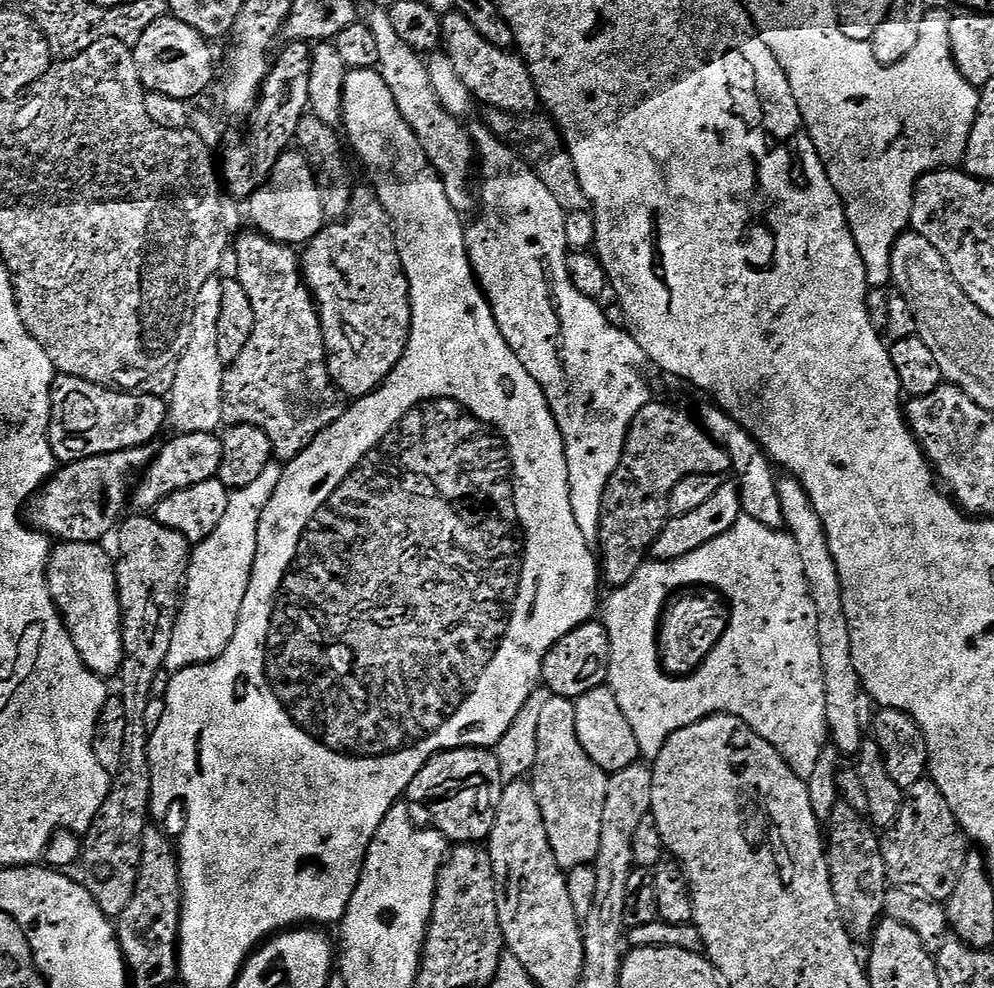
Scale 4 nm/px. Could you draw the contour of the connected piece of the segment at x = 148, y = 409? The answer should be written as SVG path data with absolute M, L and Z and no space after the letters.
M63 374L52 385L52 409L48 419L48 444L61 465L102 454L150 444L166 428L166 404L156 396L140 396L136 390L113 390Z

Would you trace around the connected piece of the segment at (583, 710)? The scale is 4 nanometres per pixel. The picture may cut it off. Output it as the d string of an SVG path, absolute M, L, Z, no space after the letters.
M599 686L581 694L574 700L571 709L574 740L580 743L585 757L593 760L604 772L615 774L624 772L635 760L641 759L638 742L634 738L634 730L630 730L630 722L622 714L611 688Z

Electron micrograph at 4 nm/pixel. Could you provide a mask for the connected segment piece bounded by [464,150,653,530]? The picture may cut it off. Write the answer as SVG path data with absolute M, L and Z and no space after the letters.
M511 150L504 152L488 152L484 156L484 177L480 180L480 196L478 192L478 208L480 204L480 213L476 216L476 221L467 225L464 234L464 245L468 248L468 262L472 268L472 275L475 277L476 284L479 285L483 297L487 300L487 305L491 309L491 315L495 320L496 326L500 331L502 338L512 348L512 352L522 362L522 366L533 376L540 384L545 398L548 400L548 408L552 411L552 416L556 420L556 425L560 431L560 437L564 439L564 454L568 465L568 483L570 485L570 499L572 502L572 512L576 516L576 521L581 530L599 529L600 527L600 503L604 487L608 477L612 475L614 469L620 465L620 457L625 455L624 439L628 436L628 427L633 427L638 410L646 406L653 399L652 392L648 389L648 384L644 381L644 376L636 367L640 360L645 359L644 351L638 346L638 342L623 327L615 328L610 321L604 317L604 312L599 307L597 301L586 298L574 290L574 286L568 277L566 270L566 258L570 251L568 245L568 232L564 229L564 219L566 213L562 206L558 206L558 198L550 194L546 182L538 178L538 174L533 172L527 164L518 162L518 157Z

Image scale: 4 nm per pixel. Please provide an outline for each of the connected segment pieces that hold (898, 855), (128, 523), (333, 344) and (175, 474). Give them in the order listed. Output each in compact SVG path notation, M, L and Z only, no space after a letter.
M918 778L907 785L904 801L890 825L893 832L883 834L880 845L882 868L896 871L896 884L918 886L935 900L947 902L954 894L958 874L970 851L970 841L961 830L956 815L950 810L942 790L930 778Z
M125 515L114 529L114 567L122 631L124 636L132 636L132 624L140 624L140 636L144 636L144 632L156 632L156 640L160 640L164 628L168 628L170 635L174 634L186 583L190 545L187 538L162 526L151 515L136 515L140 516Z
M353 187L350 211L343 220L328 222L321 227L320 232L302 248L302 275L308 286L308 291L314 297L316 311L320 318L320 329L324 339L324 354L328 361L328 373L333 384L340 389L345 397L359 398L368 396L384 383L384 379L392 373L394 366L400 361L404 348L408 345L408 332L412 329L412 307L408 301L408 279L404 277L404 267L400 265L400 255L396 253L396 238L392 231L392 225L388 219L388 212L384 204L376 194L375 187Z
M186 432L183 434L173 435L173 440L161 450L155 453L154 459L147 465L144 477L140 480L140 485L134 488L134 504L136 500L137 509L152 510L155 509L158 502L162 502L162 498L166 498L171 492L177 492L183 488L194 486L198 482L206 482L213 479L219 470L219 462L222 458L221 437L211 432Z

